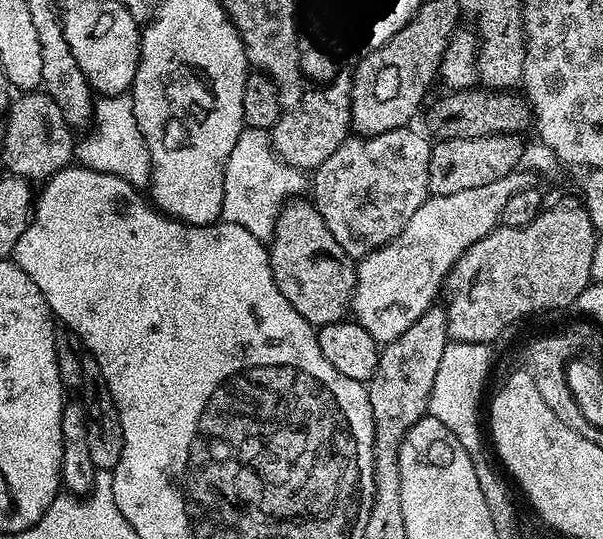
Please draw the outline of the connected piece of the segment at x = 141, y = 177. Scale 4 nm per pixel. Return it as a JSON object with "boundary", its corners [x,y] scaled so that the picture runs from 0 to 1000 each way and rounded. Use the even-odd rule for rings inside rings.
{"boundary":[[[221,174],[167,178],[156,193],[153,241],[136,252],[126,265],[126,295],[134,308],[199,328],[224,351],[240,349],[247,341],[249,278],[226,224]]]}

